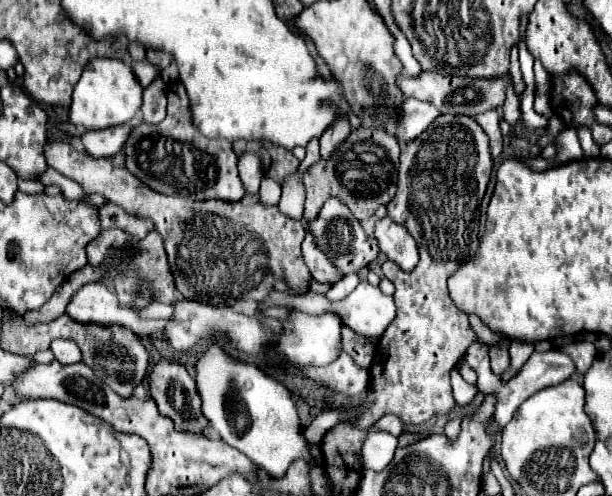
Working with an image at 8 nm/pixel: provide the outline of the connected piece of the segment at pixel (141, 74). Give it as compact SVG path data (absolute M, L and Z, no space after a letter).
M147 60L133 62L133 70L135 70L135 76L137 76L137 80L139 80L141 86L147 86L159 74L159 70L153 64L149 64Z

